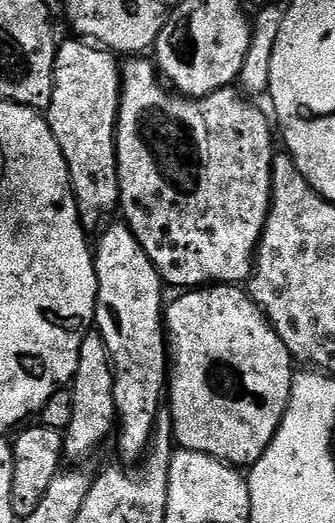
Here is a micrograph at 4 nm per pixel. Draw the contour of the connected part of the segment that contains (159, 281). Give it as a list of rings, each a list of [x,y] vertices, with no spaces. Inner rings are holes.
[[[116,220],[116,222],[113,223],[112,226],[109,227],[108,230],[104,232],[103,235],[100,236],[99,243],[97,244],[94,243],[93,261],[95,264],[95,275],[97,276],[97,300],[95,301],[95,317],[93,319],[93,326],[94,326],[94,329],[96,328],[99,329],[99,330],[96,330],[97,336],[101,339],[101,341],[103,341],[103,347],[104,349],[107,350],[107,361],[109,363],[109,369],[111,371],[111,405],[113,407],[113,418],[114,418],[114,421],[117,423],[117,434],[119,430],[119,454],[123,458],[135,458],[136,457],[135,459],[138,459],[140,455],[142,455],[144,451],[148,449],[149,443],[153,437],[153,431],[156,429],[156,426],[157,426],[157,421],[155,422],[155,413],[157,413],[159,410],[159,398],[161,402],[161,395],[164,393],[164,390],[165,390],[165,366],[164,366],[164,363],[163,363],[163,366],[161,363],[159,363],[159,350],[161,354],[161,349],[163,346],[163,334],[161,331],[161,325],[164,323],[164,320],[165,320],[165,297],[163,298],[163,290],[165,291],[165,283],[163,279],[159,277],[159,274],[156,273],[155,269],[153,268],[153,264],[148,260],[148,257],[145,256],[143,250],[140,248],[140,245],[137,244],[137,240],[132,236],[131,230],[128,229],[128,227],[122,221],[119,221],[119,220]]]

